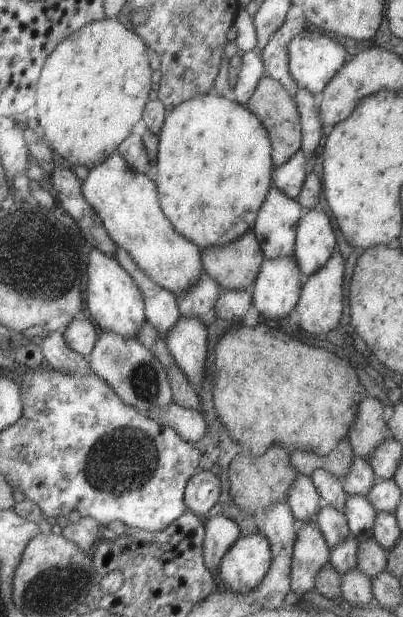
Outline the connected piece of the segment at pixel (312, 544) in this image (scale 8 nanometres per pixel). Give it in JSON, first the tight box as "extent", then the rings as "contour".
{"extent":[289,521,329,596],"contour":[[[298,521],[296,528],[289,589],[301,596],[314,588],[316,571],[329,563],[329,548],[312,522]]]}

